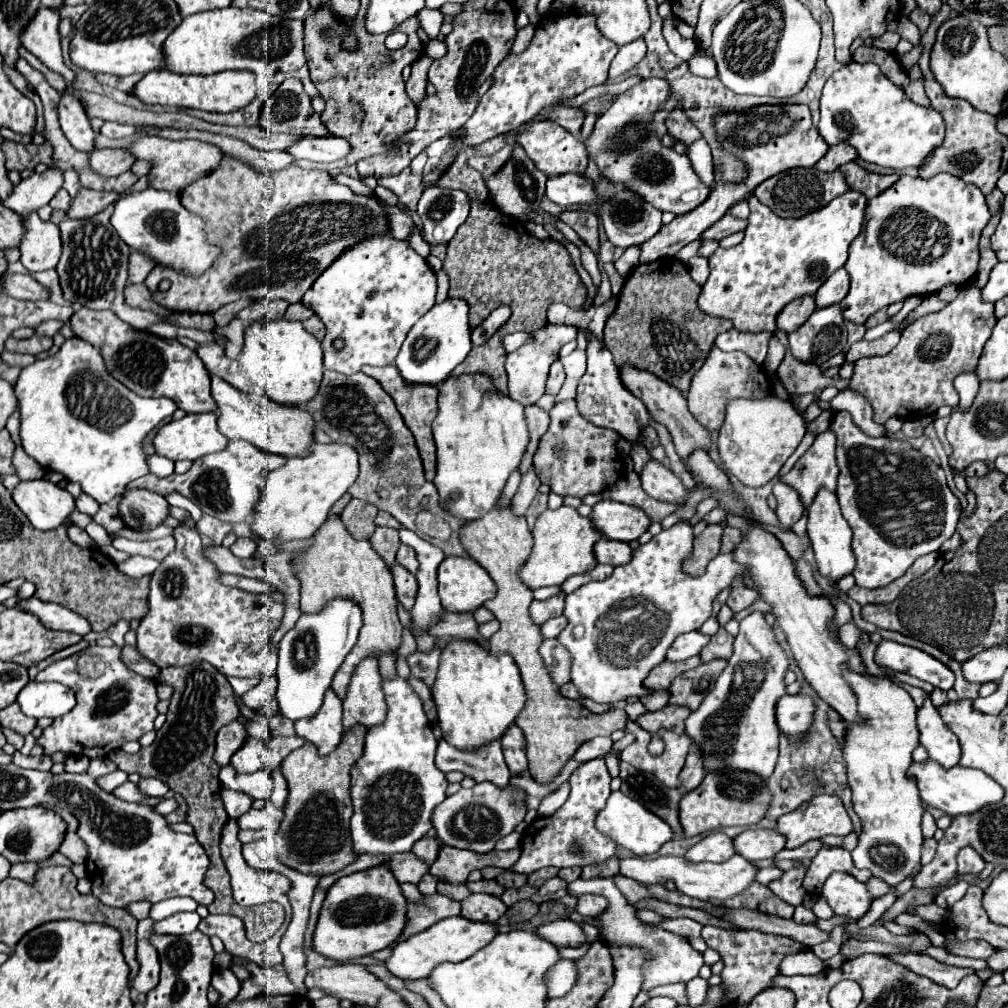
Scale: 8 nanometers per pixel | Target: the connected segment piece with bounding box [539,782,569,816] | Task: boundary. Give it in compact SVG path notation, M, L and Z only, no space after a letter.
M563 782L555 792L547 794L547 796L541 800L541 804L539 804L539 816L549 816L549 814L553 814L557 808L561 808L561 806L565 804L567 796L569 796L569 782Z

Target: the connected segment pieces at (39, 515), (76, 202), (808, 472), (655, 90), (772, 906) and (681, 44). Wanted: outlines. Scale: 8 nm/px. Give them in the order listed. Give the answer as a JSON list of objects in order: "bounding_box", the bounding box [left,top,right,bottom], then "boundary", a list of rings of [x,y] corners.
[{"bounding_box":[13,478,75,530],"boundary":[[[45,478],[21,482],[13,490],[13,500],[37,530],[53,530],[65,524],[75,510],[75,496]]]},{"bounding_box":[67,188,117,218],"boundary":[[[81,188],[79,194],[71,200],[71,208],[67,210],[67,218],[89,218],[89,216],[95,216],[105,206],[109,206],[113,200],[117,200],[117,192]]]},{"bounding_box":[781,430,837,506],"boundary":[[[831,430],[819,434],[811,448],[797,460],[797,464],[781,480],[797,490],[803,506],[815,500],[821,488],[837,492],[837,464],[835,464],[835,434]]]},{"bounding_box":[585,78,711,216],"boundary":[[[647,78],[639,82],[637,86],[619,94],[609,110],[599,116],[585,140],[585,148],[587,154],[595,160],[599,174],[605,176],[611,184],[621,184],[625,190],[637,192],[637,196],[643,196],[643,200],[655,204],[657,210],[673,212],[677,216],[697,208],[711,190],[699,182],[689,164],[689,158],[685,154],[677,154],[673,148],[663,146],[653,130],[645,130],[645,134],[639,136],[635,142],[625,140],[625,132],[631,124],[647,124],[669,98],[671,86],[665,78]]]},{"bounding_box":[759,898,793,918],"boundary":[[[771,898],[771,900],[765,900],[759,904],[759,910],[761,912],[767,912],[767,914],[775,914],[775,916],[781,916],[781,918],[793,918],[793,906],[779,900],[779,898]]]},{"bounding_box":[663,18,699,60],"boundary":[[[667,18],[665,20],[665,26],[663,26],[663,34],[665,34],[665,40],[667,40],[667,44],[669,44],[669,48],[671,48],[671,52],[673,54],[677,54],[679,58],[683,58],[683,60],[689,60],[699,48],[697,48],[697,44],[695,44],[695,40],[687,40],[687,38],[681,38],[681,34],[673,28],[673,24],[671,24],[671,18]]]}]

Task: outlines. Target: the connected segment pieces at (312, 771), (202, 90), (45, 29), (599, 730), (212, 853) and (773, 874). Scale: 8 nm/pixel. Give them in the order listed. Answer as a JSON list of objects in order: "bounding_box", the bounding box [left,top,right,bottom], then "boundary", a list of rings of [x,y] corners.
[{"bounding_box":[277,724,365,874],"boundary":[[[357,724],[343,734],[341,744],[327,756],[321,756],[317,748],[307,742],[293,750],[283,762],[283,776],[289,784],[289,798],[285,804],[285,818],[277,832],[279,860],[305,874],[333,874],[355,860],[349,836],[349,818],[353,814],[349,798],[349,768],[359,760],[363,752],[365,728]]]},{"bounding_box":[133,68,255,112],"boundary":[[[165,68],[145,74],[133,88],[133,94],[143,104],[159,104],[171,108],[195,108],[205,112],[233,112],[247,106],[255,96],[255,78],[247,70],[227,70],[211,76],[185,76],[173,74]]]},{"bounding_box":[21,6,73,84],"boundary":[[[45,6],[37,10],[37,16],[29,20],[29,28],[21,32],[21,44],[33,52],[45,66],[65,76],[67,84],[73,82],[73,72],[63,64],[61,40],[59,40],[59,12]]]},{"bounding_box":[459,504,627,782],"boundary":[[[495,504],[493,510],[485,514],[485,518],[463,524],[463,528],[459,530],[459,542],[463,544],[467,554],[489,572],[489,576],[497,584],[497,596],[483,604],[501,622],[499,632],[495,632],[489,638],[489,648],[493,648],[495,654],[509,652],[515,658],[527,692],[525,708],[517,716],[515,724],[523,730],[527,738],[527,758],[531,776],[539,782],[547,782],[563,768],[563,764],[575,754],[575,750],[585,740],[591,740],[595,736],[611,736],[615,730],[623,730],[627,714],[625,710],[591,714],[577,700],[567,700],[565,696],[561,696],[557,684],[551,684],[549,672],[537,652],[543,638],[539,626],[533,624],[527,612],[529,604],[533,602],[533,592],[517,576],[517,570],[525,564],[533,546],[533,536],[525,516],[513,516],[511,504],[505,508],[499,508],[499,504]]]},{"bounding_box":[109,662,285,942],"boundary":[[[205,662],[187,664],[185,668],[177,668],[177,666],[163,668],[161,674],[157,676],[157,682],[171,684],[175,692],[171,696],[167,722],[157,732],[155,742],[147,748],[141,748],[137,754],[115,750],[109,754],[109,760],[113,760],[117,768],[125,770],[127,774],[137,772],[141,776],[157,776],[163,782],[167,782],[171,790],[185,796],[189,804],[187,822],[195,828],[197,840],[201,840],[201,846],[211,858],[211,866],[205,874],[205,886],[215,892],[215,900],[209,906],[209,912],[239,916],[245,922],[247,938],[251,942],[265,942],[281,928],[285,920],[285,910],[277,902],[265,902],[249,908],[237,906],[229,888],[229,872],[219,854],[221,832],[229,816],[225,812],[225,806],[221,804],[221,780],[219,780],[221,766],[213,760],[213,752],[215,752],[215,736],[219,728],[239,718],[237,696],[231,684],[227,682],[227,678],[223,678],[221,672],[217,672],[217,668]]]},{"bounding_box":[755,868,783,884],"boundary":[[[761,868],[755,880],[761,882],[761,884],[771,884],[777,876],[781,876],[781,872],[783,872],[783,870],[779,870],[779,868]]]}]

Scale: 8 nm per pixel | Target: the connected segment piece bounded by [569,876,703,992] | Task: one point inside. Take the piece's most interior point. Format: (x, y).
(671, 959)

